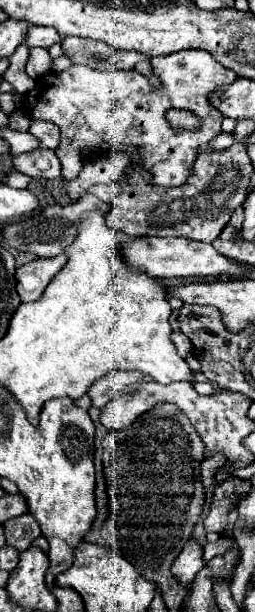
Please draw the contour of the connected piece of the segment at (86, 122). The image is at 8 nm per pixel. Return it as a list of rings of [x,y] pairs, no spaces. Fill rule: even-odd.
[[[183,50],[169,56],[159,56],[151,60],[153,74],[163,80],[163,86],[153,86],[145,76],[137,74],[135,70],[115,70],[115,72],[97,72],[89,66],[71,66],[63,72],[49,72],[39,78],[37,86],[25,94],[25,106],[31,120],[53,122],[61,130],[61,144],[55,150],[57,158],[61,160],[61,170],[65,180],[75,180],[87,162],[87,158],[101,150],[119,150],[131,156],[131,164],[125,170],[125,176],[131,176],[133,170],[141,168],[151,174],[151,182],[163,188],[181,186],[187,182],[193,170],[193,162],[199,156],[199,146],[209,144],[217,134],[221,134],[223,114],[209,104],[211,92],[233,84],[237,78],[235,72],[223,68],[209,52],[203,50]],[[167,110],[189,110],[201,118],[199,128],[195,130],[175,130],[169,120],[165,118]]]

